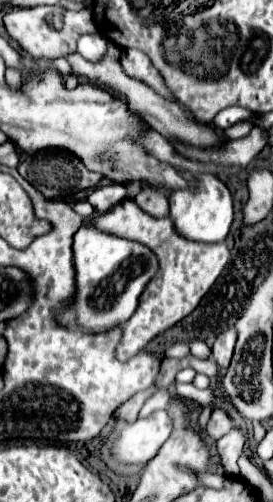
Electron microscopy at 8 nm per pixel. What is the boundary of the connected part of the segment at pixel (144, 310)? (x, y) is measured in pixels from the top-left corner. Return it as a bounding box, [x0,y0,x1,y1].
[84,200,230,360]

